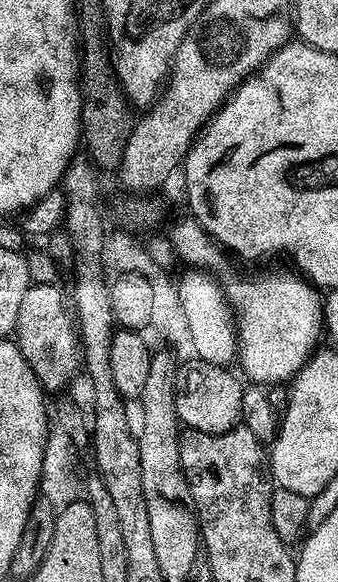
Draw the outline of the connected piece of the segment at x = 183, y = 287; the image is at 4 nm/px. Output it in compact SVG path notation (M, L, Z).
M187 269L186 273L177 279L176 288L198 359L227 367L233 359L237 359L240 350L237 319L227 292L225 294L212 275L214 274L205 269Z

